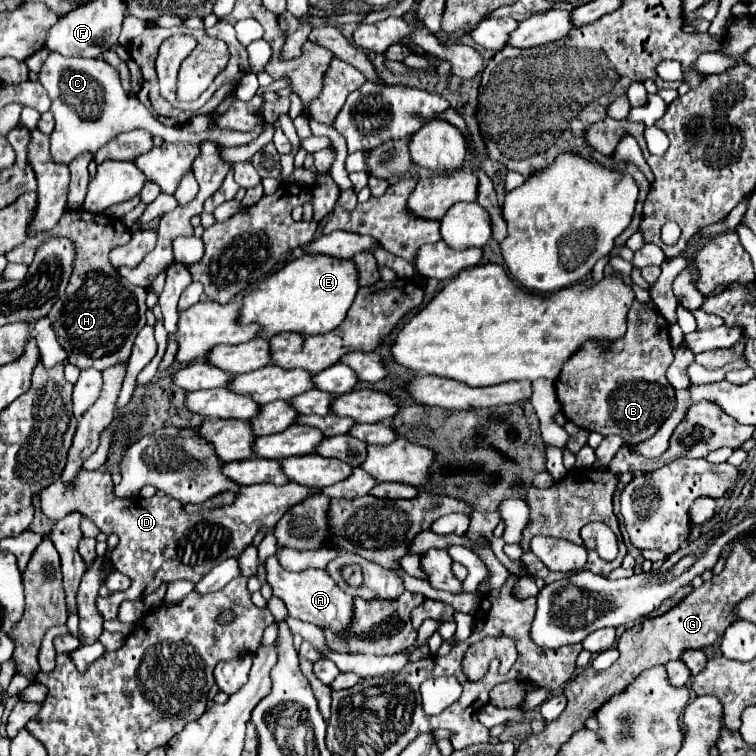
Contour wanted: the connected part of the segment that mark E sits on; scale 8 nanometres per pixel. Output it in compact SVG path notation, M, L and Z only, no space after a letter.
M301 255L243 295L239 323L257 323L261 327L259 337L263 339L271 339L279 333L299 333L303 337L329 333L341 325L357 289L359 285L353 261L339 261L323 255Z

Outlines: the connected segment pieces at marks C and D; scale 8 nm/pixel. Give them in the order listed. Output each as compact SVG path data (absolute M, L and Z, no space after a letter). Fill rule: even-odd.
M49 53L43 69L39 71L39 83L45 87L51 99L51 113L55 117L55 129L51 133L51 157L55 163L69 165L81 153L95 153L99 147L109 143L115 135L131 131L131 129L145 129L153 135L159 135L167 143L203 143L213 141L225 147L249 145L253 143L267 127L277 129L277 123L263 121L255 129L241 133L231 129L209 127L203 133L189 133L185 127L163 127L147 109L139 103L139 99L131 99L121 83L117 71L105 63L101 57L95 59L77 59L77 57L63 57L59 53Z
M81 471L75 489L67 491L63 489L61 481L55 481L39 491L39 503L41 511L49 519L59 519L79 509L105 535L115 533L119 537L119 545L111 551L111 559L113 567L131 579L131 587L125 591L115 591L109 597L97 597L95 605L101 617L109 621L117 617L121 601L143 601L161 583L171 583L177 579L197 583L217 563L229 557L239 557L239 553L251 545L261 527L273 527L279 517L291 509L291 505L297 505L303 501L303 497L309 497L315 491L319 489L303 489L303 485L295 483L287 483L283 487L271 483L239 487L239 495L233 503L217 509L205 509L203 513L185 515L183 505L163 491L157 491L157 495L151 499L119 499L113 495L113 481L107 471Z

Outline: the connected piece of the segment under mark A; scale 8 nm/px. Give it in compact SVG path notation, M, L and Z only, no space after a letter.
M273 555L265 561L265 573L267 573L267 583L273 589L273 595L279 597L287 605L291 617L313 623L321 629L329 627L329 629L335 629L335 631L343 631L351 623L351 599L353 597L343 593L325 569L287 571L279 565L277 557Z

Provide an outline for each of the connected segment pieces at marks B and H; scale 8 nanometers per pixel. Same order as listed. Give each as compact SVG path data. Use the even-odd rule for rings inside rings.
M635 299L627 313L627 333L623 337L611 341L609 345L601 345L599 341L589 339L563 365L563 371L555 381L561 411L581 429L597 431L603 437L619 435L627 445L639 445L657 433L657 429L663 425L663 421L671 415L671 411L677 405L675 391L671 389L665 377L665 371L671 365L671 361L673 361L673 351L669 341L669 323L661 313L657 313L653 301L641 303ZM627 383L633 383L633 391L621 391Z
M83 209L65 211L53 231L45 231L39 237L29 237L23 245L11 249L7 259L11 263L31 265L37 247L49 237L67 237L75 245L73 273L65 289L67 297L61 297L49 313L57 341L69 353L69 363L79 369L95 367L103 371L119 361L127 361L137 333L145 327L147 289L123 281L123 277L117 275L117 269L109 265L107 255L113 247L129 243L129 227L119 217L87 213Z

